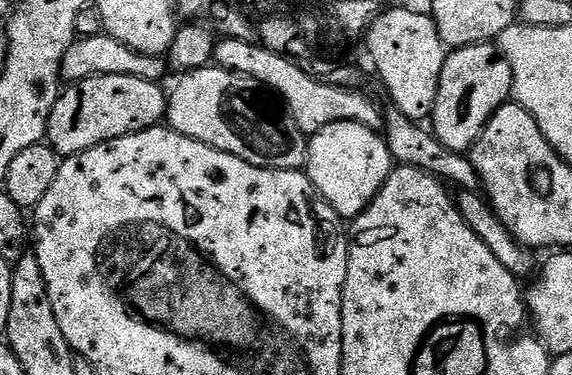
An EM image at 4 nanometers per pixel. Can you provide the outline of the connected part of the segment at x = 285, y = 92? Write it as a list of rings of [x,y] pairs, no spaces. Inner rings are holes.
[[[233,38],[217,41],[214,58],[224,69],[258,80],[273,94],[279,96],[288,107],[288,111],[296,117],[298,128],[303,134],[314,135],[320,129],[338,121],[354,121],[373,128],[381,125],[382,110],[380,114],[379,108],[366,95],[359,94],[359,89],[321,82],[320,79],[307,74],[292,59],[275,54],[274,51],[267,50],[264,45],[257,44],[255,41],[243,42]],[[379,122],[380,125],[378,125]]]

